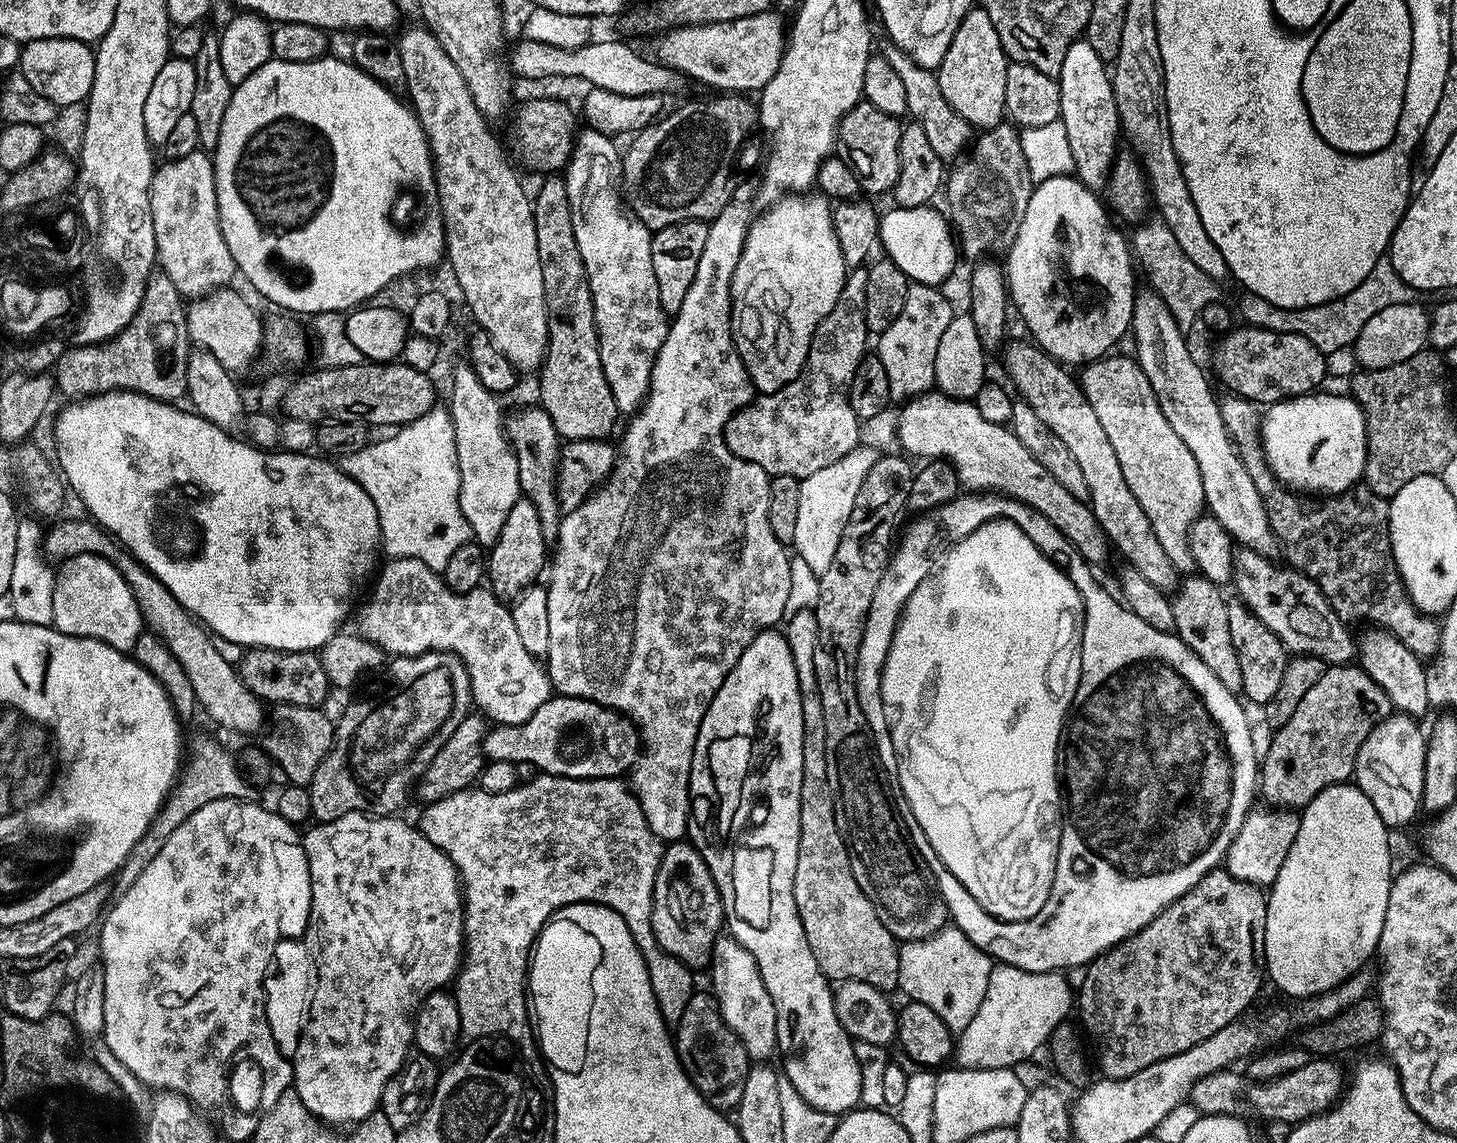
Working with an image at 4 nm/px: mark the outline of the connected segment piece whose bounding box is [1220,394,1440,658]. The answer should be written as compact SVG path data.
M1228 394L1225 397L1220 400L1222 422L1226 422L1228 436L1236 445L1236 453L1246 466L1246 474L1254 478L1254 486L1258 486L1258 494L1262 494L1262 502L1266 506L1266 518L1270 518L1270 526L1273 534L1276 535L1279 551L1281 553L1284 551L1283 559L1320 587L1328 604L1340 615L1341 620L1345 622L1368 620L1364 622L1394 634L1394 638L1398 638L1398 642L1402 642L1406 650L1414 650L1416 656L1434 657L1439 650L1440 625L1431 615L1420 612L1418 606L1411 600L1403 578L1399 574L1388 529L1389 501L1371 492L1367 486L1347 488L1344 492L1328 494L1323 498L1285 488L1279 478L1268 469L1264 457L1264 447L1260 441L1261 409L1254 401L1244 400L1241 396Z

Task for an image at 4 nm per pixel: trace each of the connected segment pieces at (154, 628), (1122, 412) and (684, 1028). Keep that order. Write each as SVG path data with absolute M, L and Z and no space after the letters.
M83 519L64 520L52 529L48 528L43 533L43 555L52 562L63 562L78 554L105 556L107 560L113 561L120 569L122 578L126 578L147 629L160 637L170 654L178 658L182 670L186 670L186 678L190 678L190 686L194 686L196 702L202 712L214 723L221 724L232 732L252 732L256 727L259 729L264 720L260 710L261 701L243 684L234 665L226 662L214 650L209 633L177 602L174 594L170 594L170 590L166 590L166 586L162 586L162 582L154 578L154 574L147 572L127 550L121 551L109 533L91 519Z
M1109 354L1083 365L1079 386L1109 436L1110 446L1122 465L1126 486L1138 498L1138 506L1142 506L1146 518L1150 518L1150 526L1162 550L1166 550L1166 558L1170 558L1177 573L1195 573L1197 566L1194 554L1190 554L1188 535L1193 522L1206 508L1198 462L1194 462L1194 454L1190 454L1186 442L1174 434L1174 426L1166 422L1166 414L1162 414L1162 406L1158 406L1158 398L1154 398L1154 389L1146 374L1142 374L1139 362L1131 355L1116 355Z
M700 990L691 996L684 1014L676 1023L674 1043L683 1068L698 1092L720 1111L737 1109L752 1059L739 1036L721 1015L713 993Z

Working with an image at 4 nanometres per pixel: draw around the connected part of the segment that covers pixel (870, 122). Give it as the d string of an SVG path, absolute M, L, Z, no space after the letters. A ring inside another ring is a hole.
M867 102L856 104L840 119L840 126L836 129L838 156L860 180L861 193L869 192L872 196L880 196L883 192L891 193L895 189L900 169L898 142L901 127L901 121L897 117L890 116Z

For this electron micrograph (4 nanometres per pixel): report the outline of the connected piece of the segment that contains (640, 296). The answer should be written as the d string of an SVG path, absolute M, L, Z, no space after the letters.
M591 126L585 129L585 132L583 129L577 135L572 157L568 159L568 166L563 169L562 175L574 222L574 242L578 242L578 254L582 254L592 295L602 370L606 374L610 394L614 394L617 413L635 414L648 397L650 374L654 370L658 350L662 350L662 342L666 342L670 316L662 310L662 302L658 302L658 278L654 278L652 265L653 233L626 211L626 200L621 188L624 174L621 149L616 149L617 141L613 137L606 136Z

